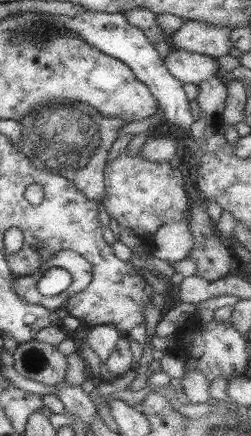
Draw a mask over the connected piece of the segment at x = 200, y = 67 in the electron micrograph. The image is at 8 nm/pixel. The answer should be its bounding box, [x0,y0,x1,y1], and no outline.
[163,49,220,84]

